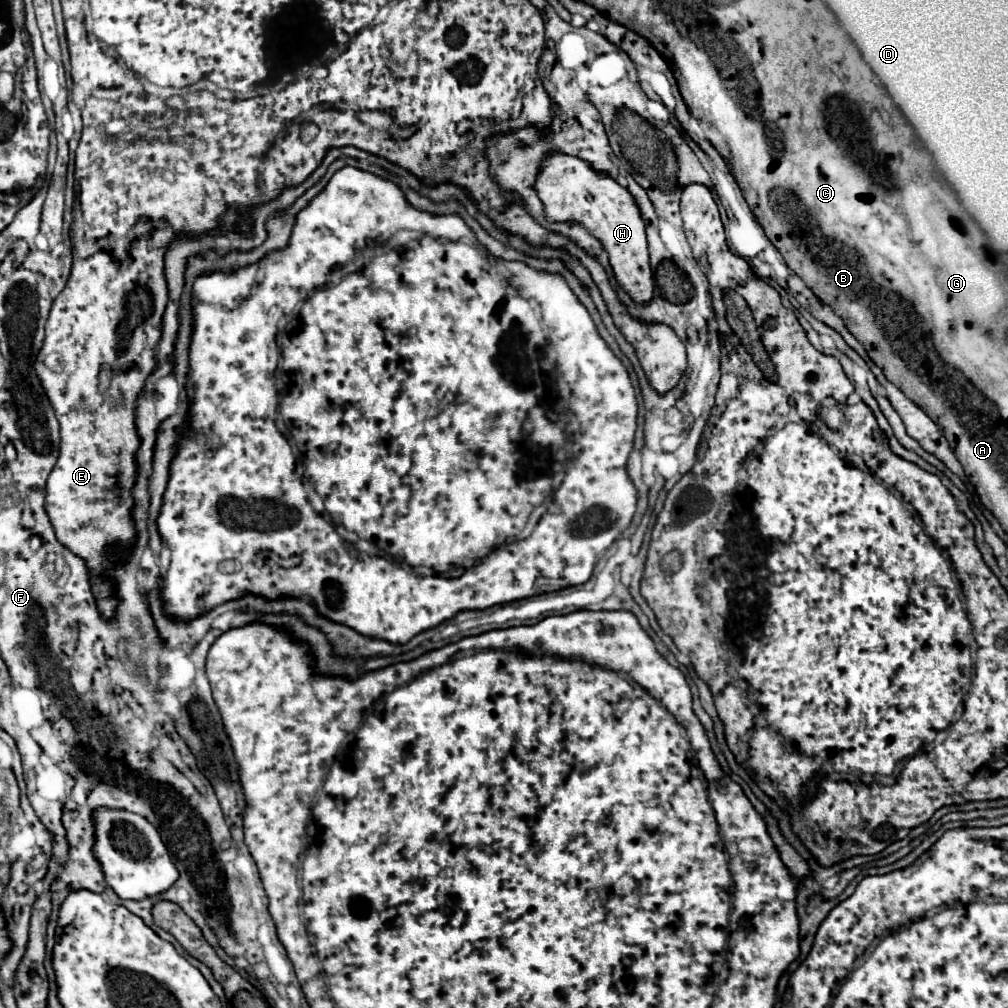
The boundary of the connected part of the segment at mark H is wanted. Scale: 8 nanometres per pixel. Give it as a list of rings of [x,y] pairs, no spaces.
[[[550,152],[540,160],[540,172],[534,182],[534,190],[544,204],[544,216],[548,222],[568,222],[582,226],[590,236],[602,242],[608,252],[610,266],[616,282],[630,294],[634,302],[648,304],[654,296],[654,280],[648,262],[646,224],[636,198],[620,186],[608,172],[594,170],[586,160]]]

